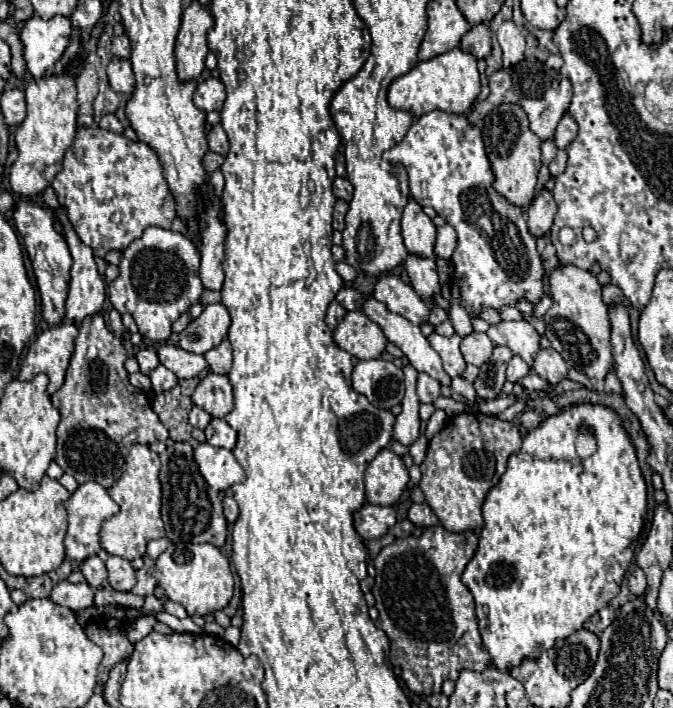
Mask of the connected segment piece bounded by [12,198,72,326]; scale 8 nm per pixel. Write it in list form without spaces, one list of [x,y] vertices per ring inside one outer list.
[[[20,200],[14,206],[14,224],[18,234],[24,240],[24,246],[28,250],[38,292],[42,298],[42,316],[48,324],[56,326],[64,320],[64,302],[68,296],[68,282],[70,282],[70,266],[72,266],[72,256],[68,252],[68,244],[64,236],[54,228],[54,210],[38,204],[36,200]]]

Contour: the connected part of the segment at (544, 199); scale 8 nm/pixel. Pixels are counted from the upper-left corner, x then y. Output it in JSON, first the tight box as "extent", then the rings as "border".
{"extent":[526,190,556,238],"border":[[[540,190],[536,192],[532,204],[528,206],[526,210],[526,216],[528,216],[528,228],[530,232],[540,238],[542,234],[546,234],[552,226],[552,220],[554,220],[554,214],[556,214],[556,202],[550,194],[550,190]]]}

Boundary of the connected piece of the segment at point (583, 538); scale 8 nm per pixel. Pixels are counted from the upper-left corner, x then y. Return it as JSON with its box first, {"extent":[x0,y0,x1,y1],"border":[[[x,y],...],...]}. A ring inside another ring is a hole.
{"extent":[462,404,648,672],"border":[[[592,404],[570,406],[570,408],[560,410],[560,414],[556,414],[556,416],[550,416],[536,430],[532,430],[524,436],[522,450],[518,454],[510,456],[508,470],[504,472],[500,482],[488,492],[488,496],[484,500],[484,506],[482,506],[484,528],[480,532],[478,550],[462,574],[464,584],[468,586],[468,590],[472,592],[474,600],[476,600],[476,616],[478,616],[478,626],[480,626],[480,634],[482,634],[482,644],[490,654],[492,666],[496,666],[500,672],[510,672],[512,668],[520,666],[520,662],[524,658],[536,660],[544,650],[552,648],[556,640],[564,640],[570,634],[574,634],[576,630],[580,630],[582,624],[592,614],[596,614],[600,608],[604,608],[612,600],[612,596],[616,596],[616,592],[620,592],[622,578],[628,572],[632,558],[634,558],[634,552],[636,552],[636,546],[632,546],[632,542],[638,538],[638,534],[642,530],[646,510],[648,510],[646,484],[644,484],[644,478],[642,478],[640,468],[638,468],[634,446],[632,446],[626,430],[624,430],[624,426],[620,424],[620,416],[616,412],[612,412],[610,408],[592,406]],[[582,432],[588,432],[596,440],[596,450],[588,458],[580,458],[576,454],[576,446],[574,446],[574,440]]]}

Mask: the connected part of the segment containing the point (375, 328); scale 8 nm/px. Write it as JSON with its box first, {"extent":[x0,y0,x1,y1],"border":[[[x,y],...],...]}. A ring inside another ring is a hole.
{"extent":[334,310,386,360],"border":[[[360,310],[346,312],[344,320],[334,330],[334,342],[358,360],[378,358],[386,348],[386,336],[378,324],[366,318]]]}

